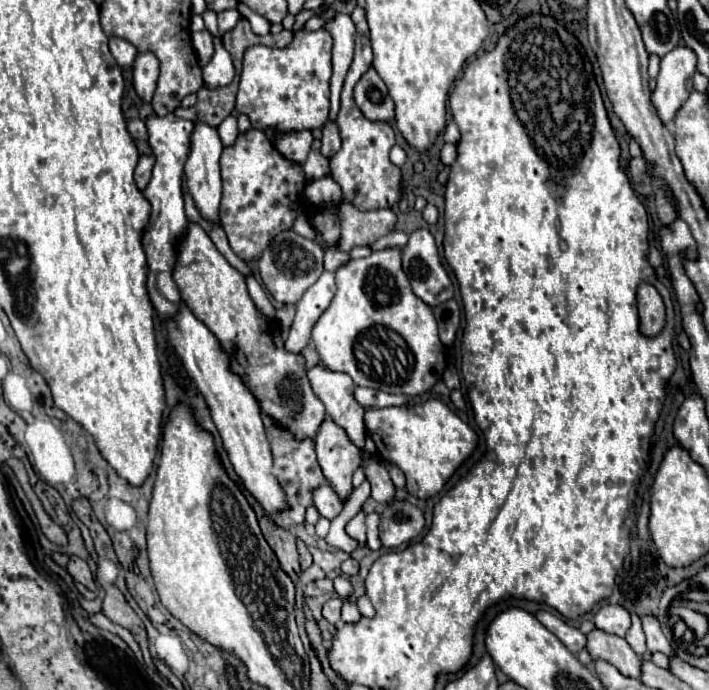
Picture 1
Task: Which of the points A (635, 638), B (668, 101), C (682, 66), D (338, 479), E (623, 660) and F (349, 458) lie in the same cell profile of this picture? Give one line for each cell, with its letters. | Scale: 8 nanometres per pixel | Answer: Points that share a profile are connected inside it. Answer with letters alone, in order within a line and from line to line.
A
B C
D F
E

